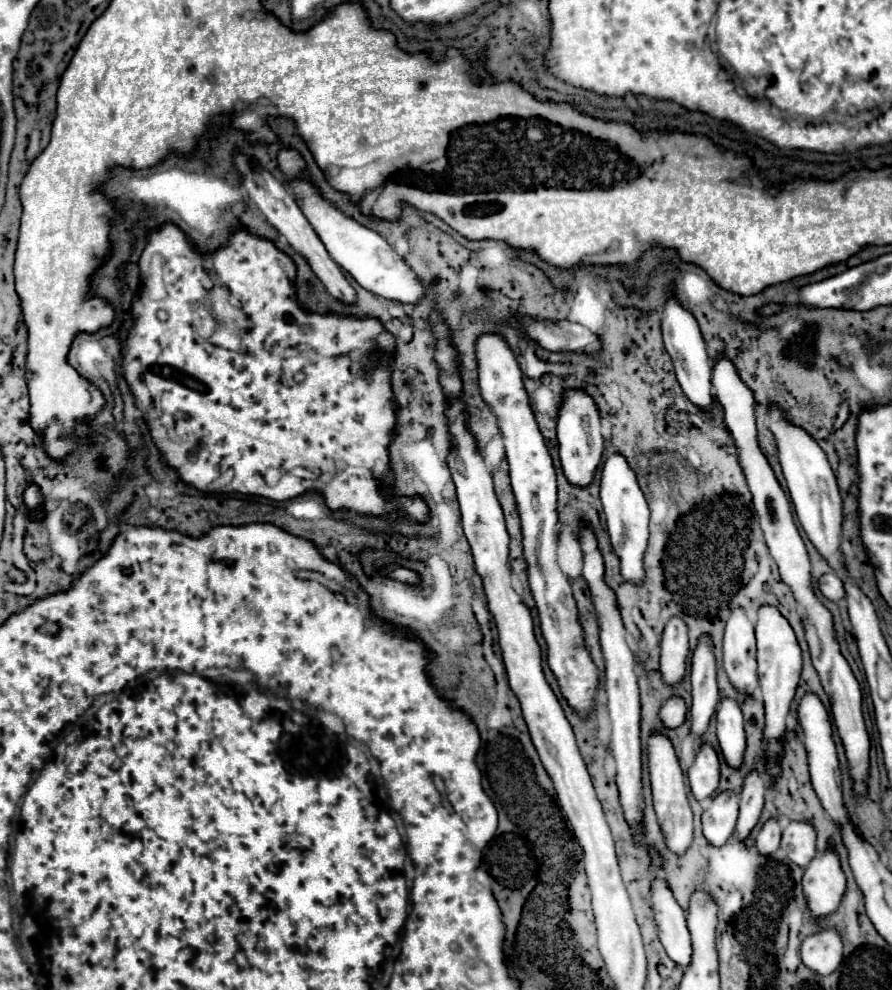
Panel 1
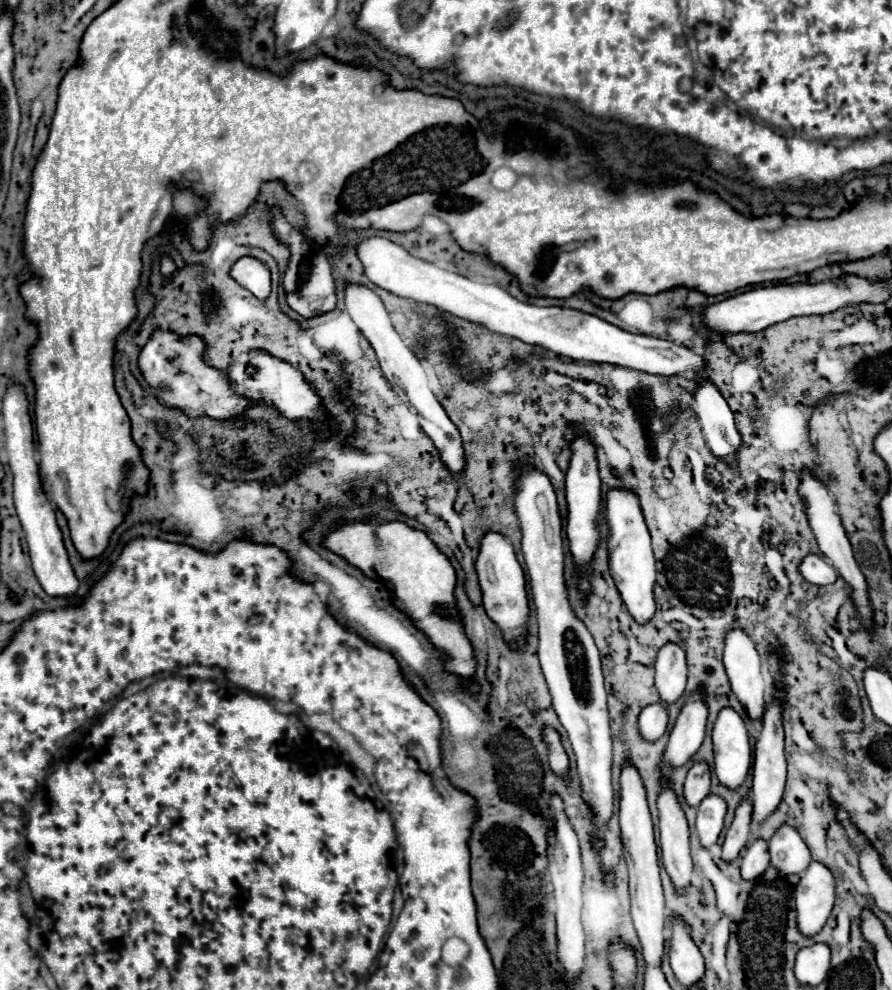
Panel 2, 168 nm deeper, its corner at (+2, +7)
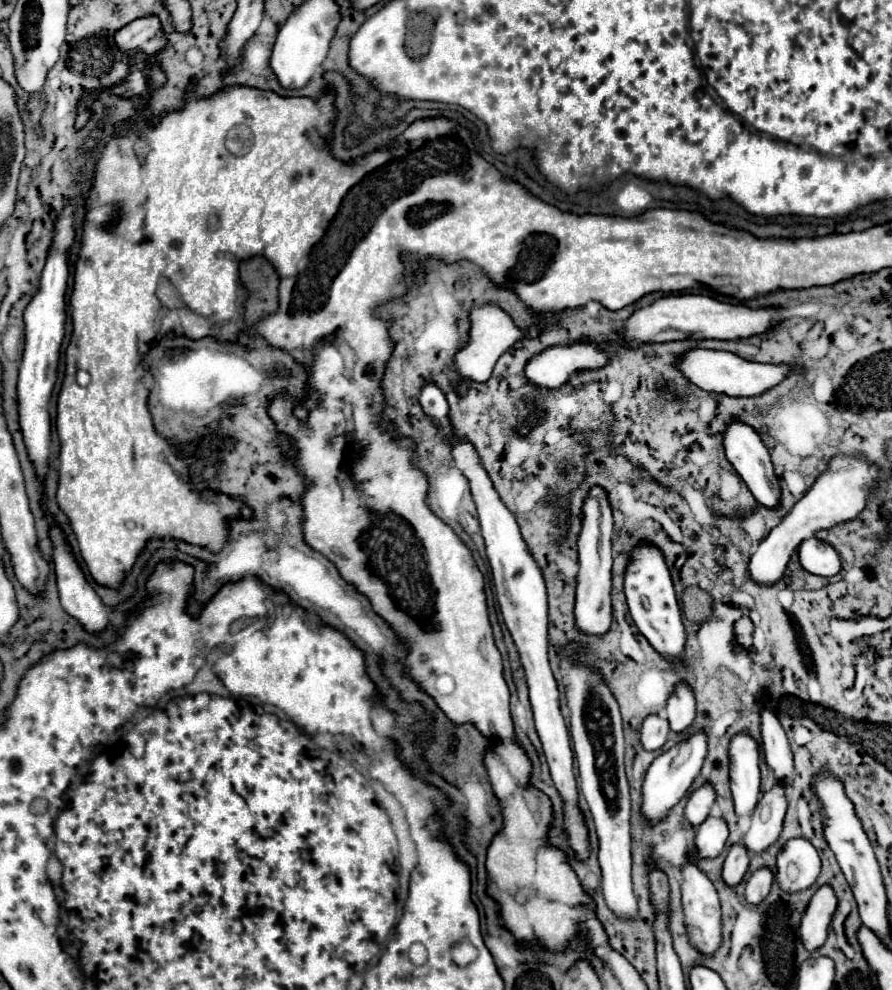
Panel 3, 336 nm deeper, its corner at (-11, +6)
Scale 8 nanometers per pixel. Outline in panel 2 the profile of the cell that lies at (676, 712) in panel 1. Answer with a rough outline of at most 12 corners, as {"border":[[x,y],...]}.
{"border":[[646,706],[638,718],[640,732],[650,742],[668,726],[666,706]]}

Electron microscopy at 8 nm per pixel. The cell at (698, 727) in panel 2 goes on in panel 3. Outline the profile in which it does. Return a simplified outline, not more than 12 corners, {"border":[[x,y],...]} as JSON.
{"border":[[703,731],[661,753],[643,781],[641,815],[663,821],[699,775]]}

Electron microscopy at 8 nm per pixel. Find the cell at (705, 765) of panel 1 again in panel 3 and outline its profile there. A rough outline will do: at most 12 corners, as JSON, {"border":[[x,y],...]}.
{"border":[[709,783],[693,791],[685,807],[687,823],[709,817],[715,793]]}

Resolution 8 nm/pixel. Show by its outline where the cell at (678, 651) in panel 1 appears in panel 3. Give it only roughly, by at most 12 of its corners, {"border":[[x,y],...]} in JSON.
{"border":[[687,683],[669,697],[671,733],[683,733],[695,719],[695,697]]}

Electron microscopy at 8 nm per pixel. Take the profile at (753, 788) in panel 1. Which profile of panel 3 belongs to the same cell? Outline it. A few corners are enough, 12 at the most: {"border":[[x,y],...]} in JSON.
{"border":[[733,845],[723,863],[723,881],[735,887],[749,867],[749,853]]}

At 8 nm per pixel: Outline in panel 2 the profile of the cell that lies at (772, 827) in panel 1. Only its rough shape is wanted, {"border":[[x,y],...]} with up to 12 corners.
{"border":[[754,840],[742,856],[742,878],[754,880],[770,864],[768,842]]}

